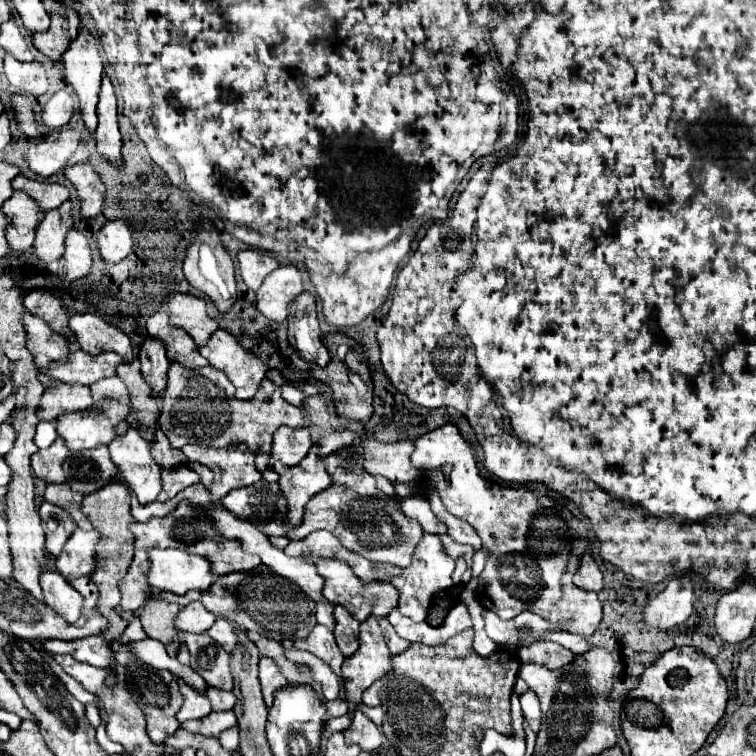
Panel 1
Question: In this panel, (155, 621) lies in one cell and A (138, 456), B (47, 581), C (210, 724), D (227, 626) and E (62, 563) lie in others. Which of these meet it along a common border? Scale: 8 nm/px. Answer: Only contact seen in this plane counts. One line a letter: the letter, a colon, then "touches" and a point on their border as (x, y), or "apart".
A: apart
B: apart
C: apart
D: apart
E: apart

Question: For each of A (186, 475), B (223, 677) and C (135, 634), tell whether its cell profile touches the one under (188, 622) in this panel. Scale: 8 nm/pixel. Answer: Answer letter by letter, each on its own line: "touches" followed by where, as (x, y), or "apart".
A: apart
B: touches (193, 633)
C: apart

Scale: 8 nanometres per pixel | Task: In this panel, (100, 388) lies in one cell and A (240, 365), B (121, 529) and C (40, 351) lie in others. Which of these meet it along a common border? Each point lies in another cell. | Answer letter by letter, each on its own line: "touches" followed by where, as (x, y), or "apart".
A: apart
B: apart
C: apart

